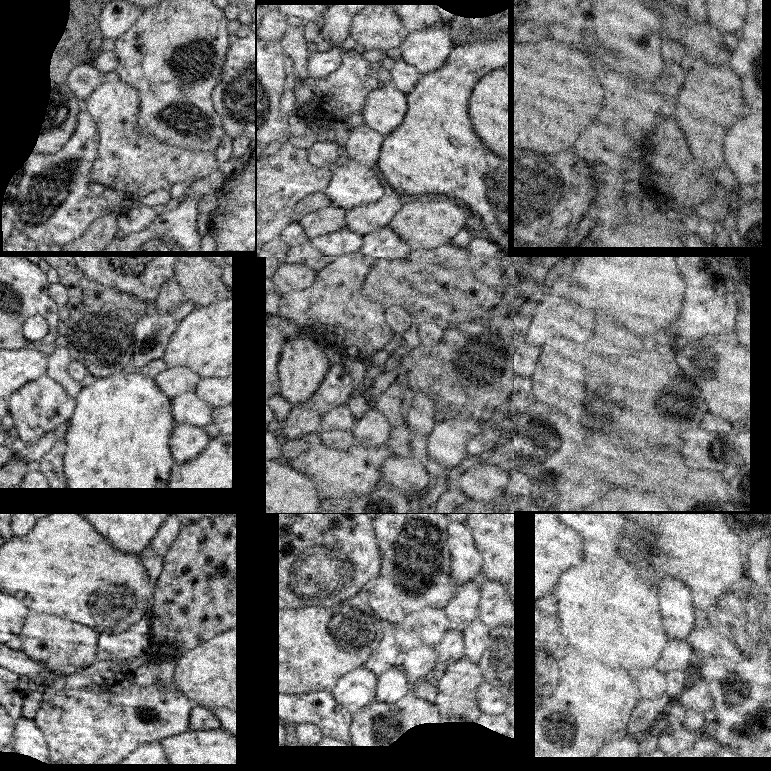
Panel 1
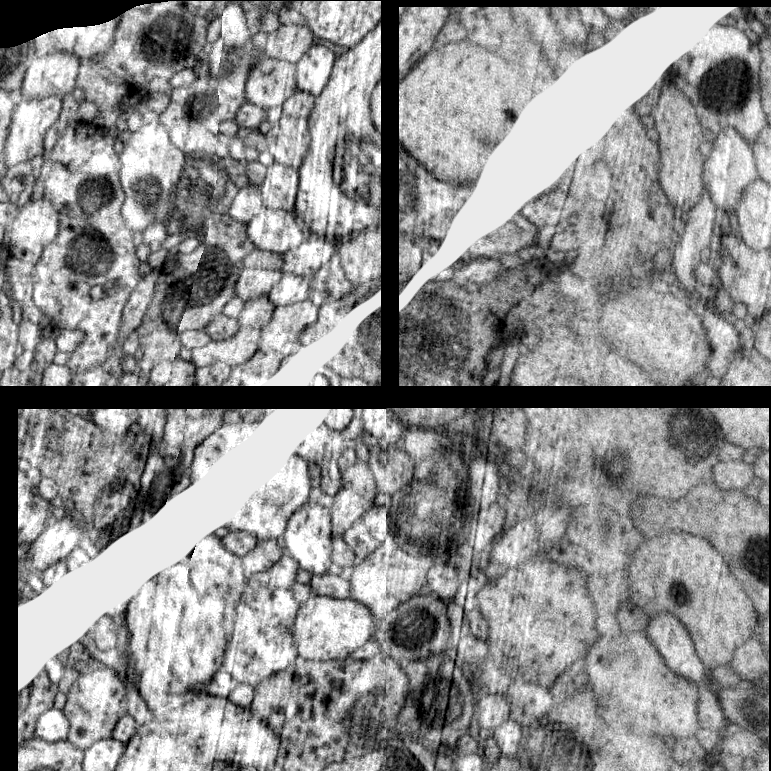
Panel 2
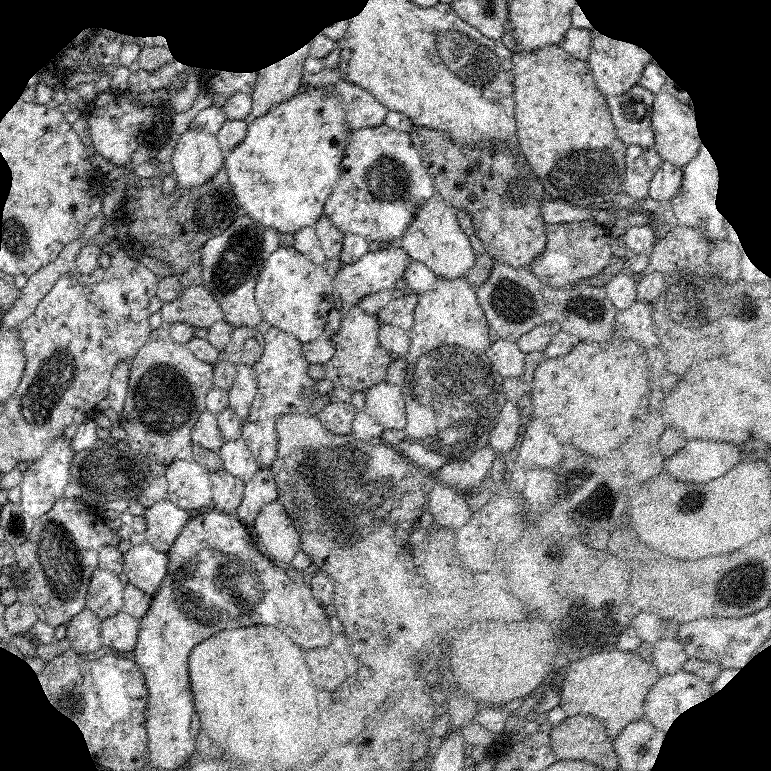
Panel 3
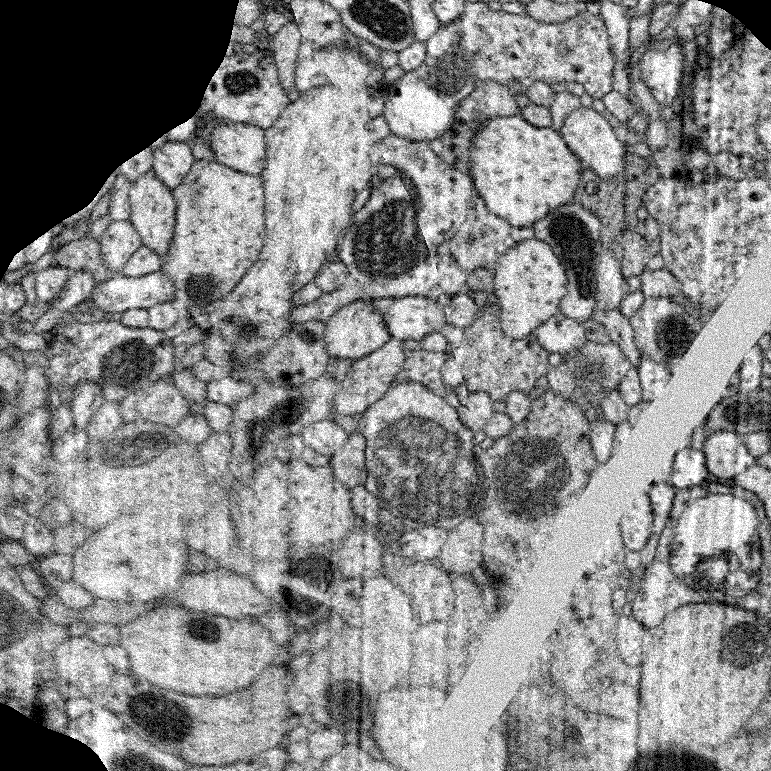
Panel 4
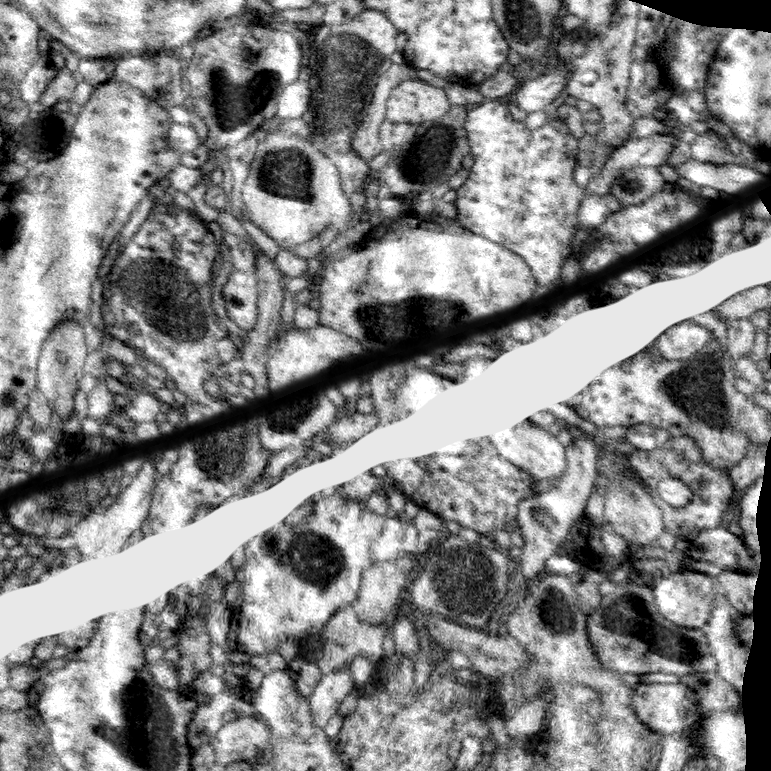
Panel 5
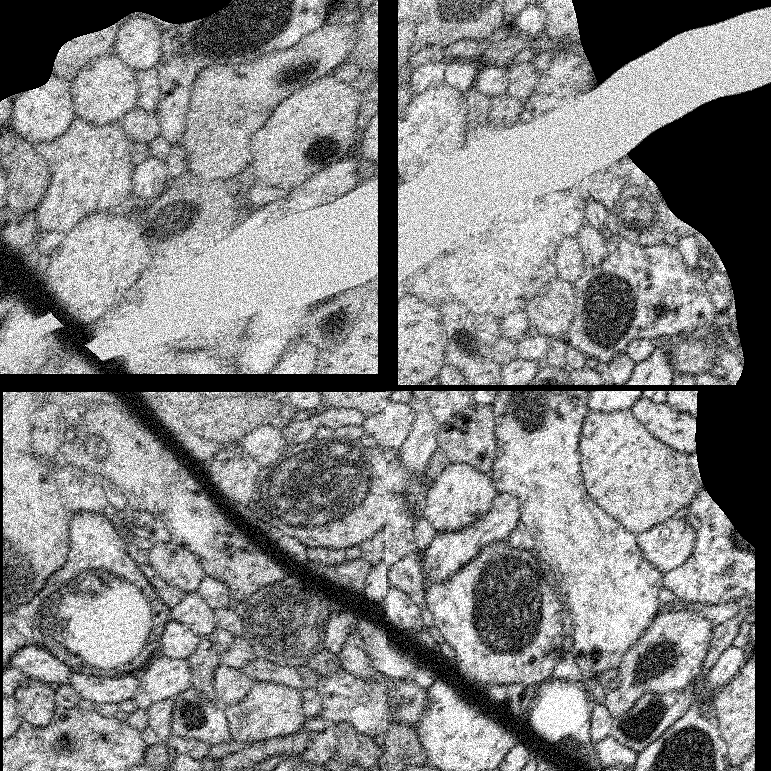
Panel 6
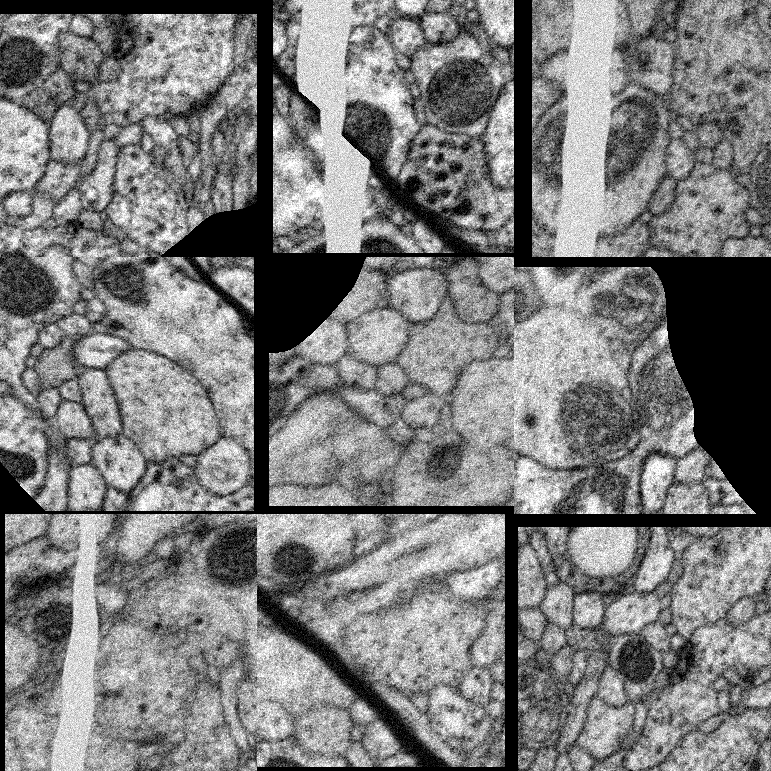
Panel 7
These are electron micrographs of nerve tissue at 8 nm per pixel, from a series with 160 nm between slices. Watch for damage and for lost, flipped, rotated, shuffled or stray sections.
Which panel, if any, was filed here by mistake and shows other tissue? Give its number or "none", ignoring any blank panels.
5

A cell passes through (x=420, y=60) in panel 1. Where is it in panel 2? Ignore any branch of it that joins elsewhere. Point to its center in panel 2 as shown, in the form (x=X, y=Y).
(x=314, y=70)

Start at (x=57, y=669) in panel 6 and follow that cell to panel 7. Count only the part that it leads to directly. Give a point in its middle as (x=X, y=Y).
(x=657, y=476)

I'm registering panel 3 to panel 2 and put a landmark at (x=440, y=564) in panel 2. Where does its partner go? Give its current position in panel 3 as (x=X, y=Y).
(x=486, y=363)

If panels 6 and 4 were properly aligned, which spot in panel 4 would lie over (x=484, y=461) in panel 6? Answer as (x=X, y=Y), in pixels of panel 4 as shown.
(x=306, y=338)

